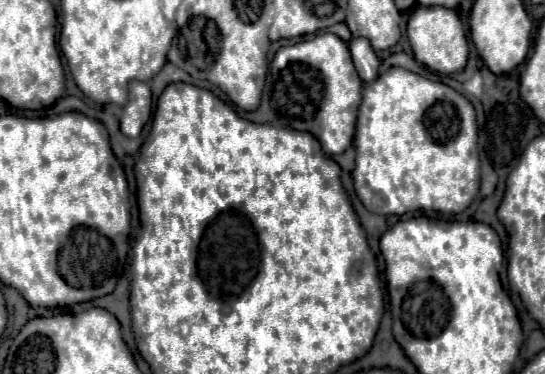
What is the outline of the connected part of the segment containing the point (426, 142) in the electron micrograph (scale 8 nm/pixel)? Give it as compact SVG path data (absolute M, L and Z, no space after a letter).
M390 68L362 90L356 134L352 145L356 156L352 179L362 204L382 216L404 214L410 210L438 210L458 214L470 206L480 190L478 128L474 106L454 88L432 82L404 68Z

